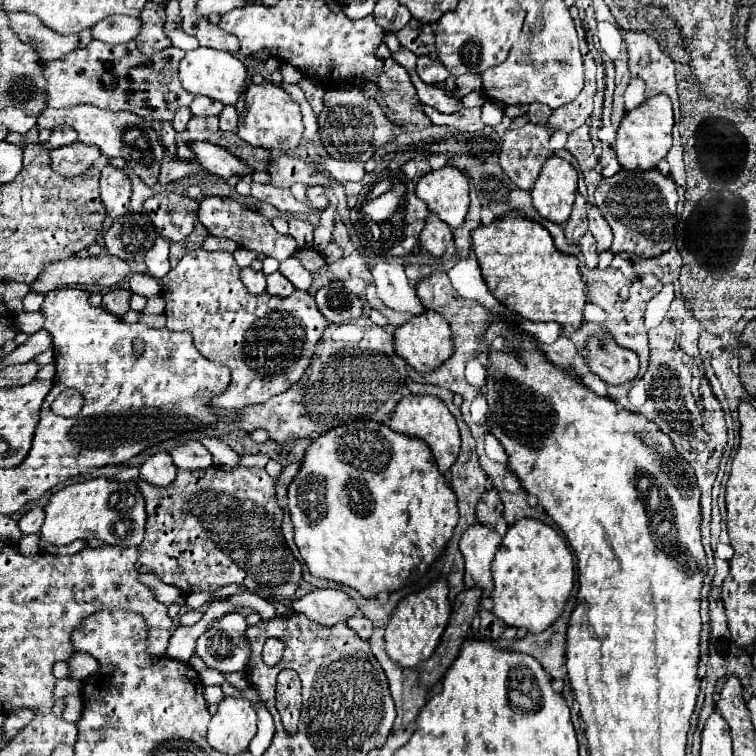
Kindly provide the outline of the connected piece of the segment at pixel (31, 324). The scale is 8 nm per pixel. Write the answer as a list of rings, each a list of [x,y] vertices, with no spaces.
[[[22,312],[22,314],[16,316],[16,322],[18,322],[18,326],[20,326],[22,332],[34,334],[34,332],[42,330],[44,318],[42,318],[42,312]]]

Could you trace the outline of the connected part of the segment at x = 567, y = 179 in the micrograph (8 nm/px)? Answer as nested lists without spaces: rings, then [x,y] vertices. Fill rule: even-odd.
[[[550,156],[530,192],[536,212],[554,224],[566,224],[578,190],[576,180],[578,172],[570,162]]]

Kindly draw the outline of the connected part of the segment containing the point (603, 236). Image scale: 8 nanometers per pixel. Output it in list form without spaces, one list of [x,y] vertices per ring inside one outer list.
[[[592,206],[590,214],[588,214],[588,230],[590,230],[590,234],[596,238],[598,252],[610,250],[610,244],[612,244],[612,230],[610,230],[608,222],[602,218],[602,214],[600,214],[600,210],[598,210],[596,206]]]

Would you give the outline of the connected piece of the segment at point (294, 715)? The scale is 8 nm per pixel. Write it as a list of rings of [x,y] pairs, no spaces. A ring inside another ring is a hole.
[[[282,670],[278,674],[276,686],[276,708],[282,716],[284,728],[294,734],[298,730],[298,716],[302,708],[302,694],[300,694],[300,678],[294,670]]]

